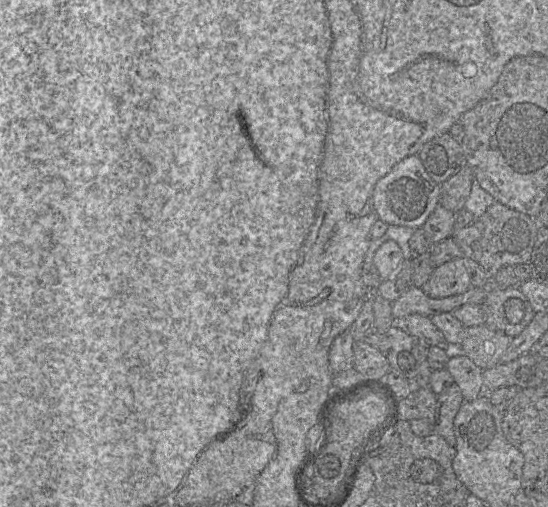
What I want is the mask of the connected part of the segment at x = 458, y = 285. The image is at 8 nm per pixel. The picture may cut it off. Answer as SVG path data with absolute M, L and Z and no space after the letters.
M465 257L455 258L434 268L422 291L431 298L448 298L465 293L472 287Z

